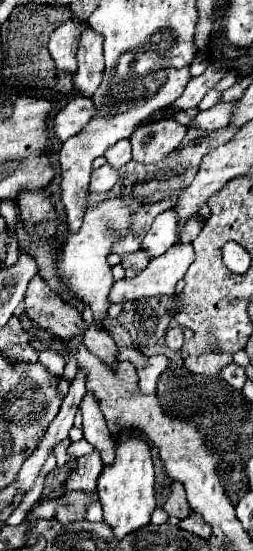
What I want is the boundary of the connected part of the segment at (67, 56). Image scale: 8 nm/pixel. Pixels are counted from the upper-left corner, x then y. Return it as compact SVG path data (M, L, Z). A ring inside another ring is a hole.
M66 21L54 29L48 41L48 51L56 63L58 69L74 73L76 71L76 49L78 49L78 39L84 31L84 25L80 21Z

